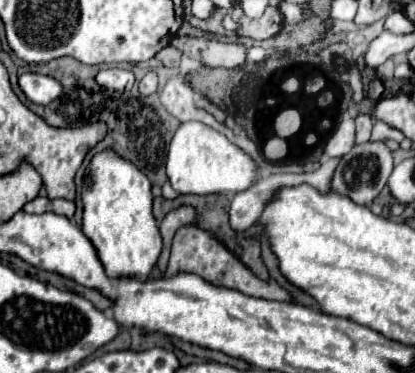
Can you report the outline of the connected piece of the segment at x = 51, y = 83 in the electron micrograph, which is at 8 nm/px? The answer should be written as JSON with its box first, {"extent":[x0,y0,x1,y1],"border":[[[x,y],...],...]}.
{"extent":[19,73,61,105],"border":[[[23,73],[19,77],[19,87],[29,101],[39,105],[51,103],[61,93],[61,83],[57,79],[39,73]]]}

